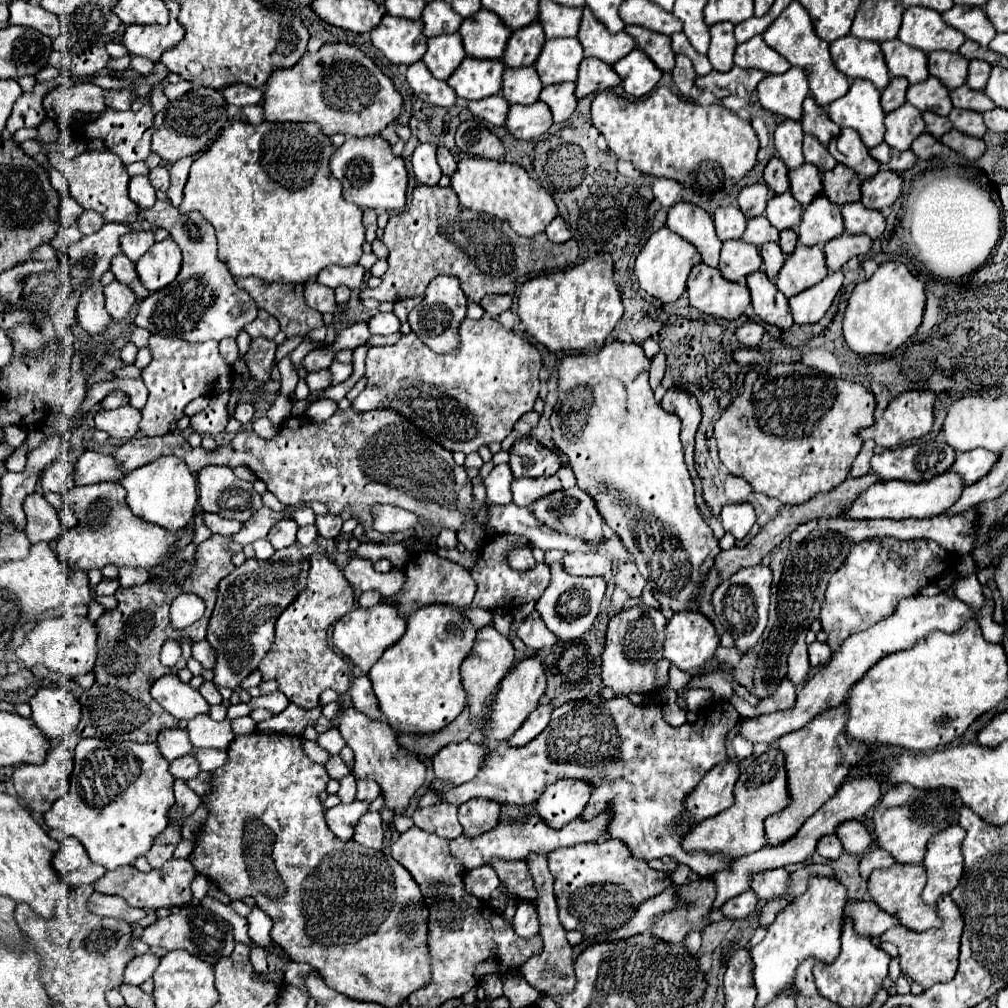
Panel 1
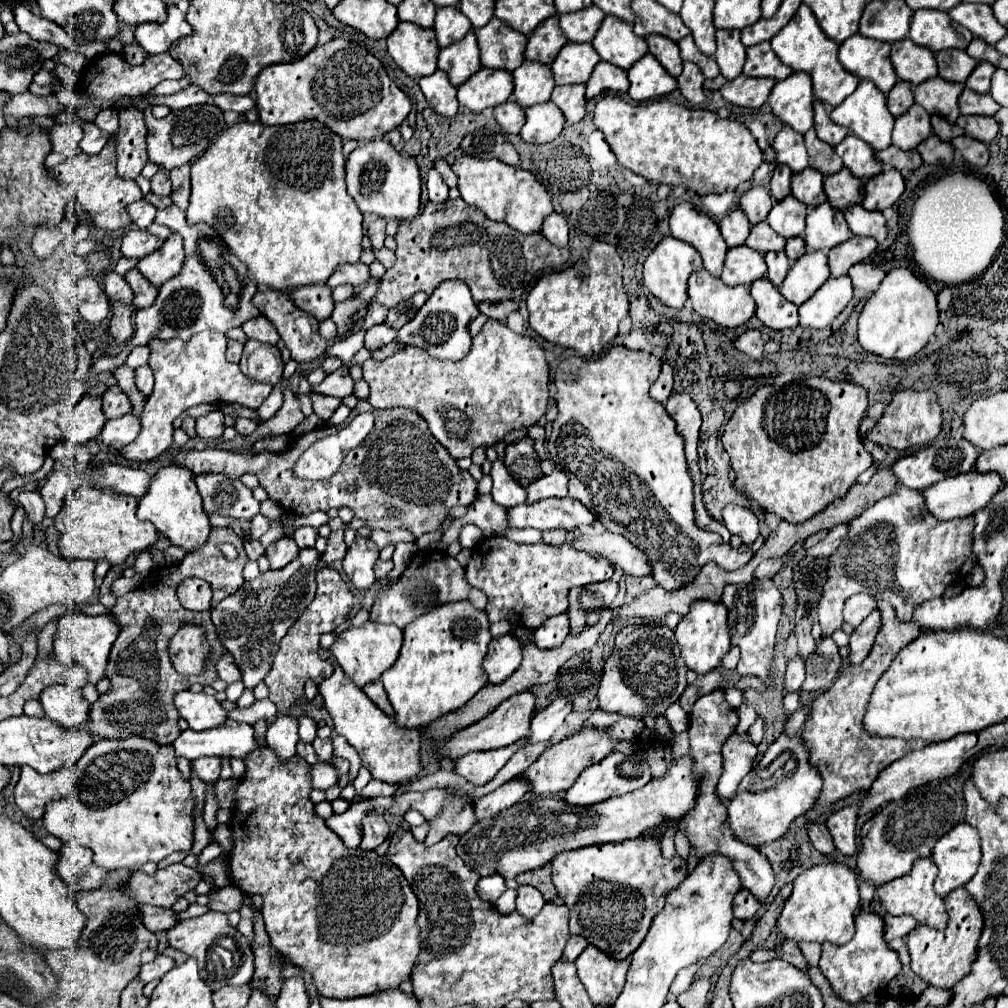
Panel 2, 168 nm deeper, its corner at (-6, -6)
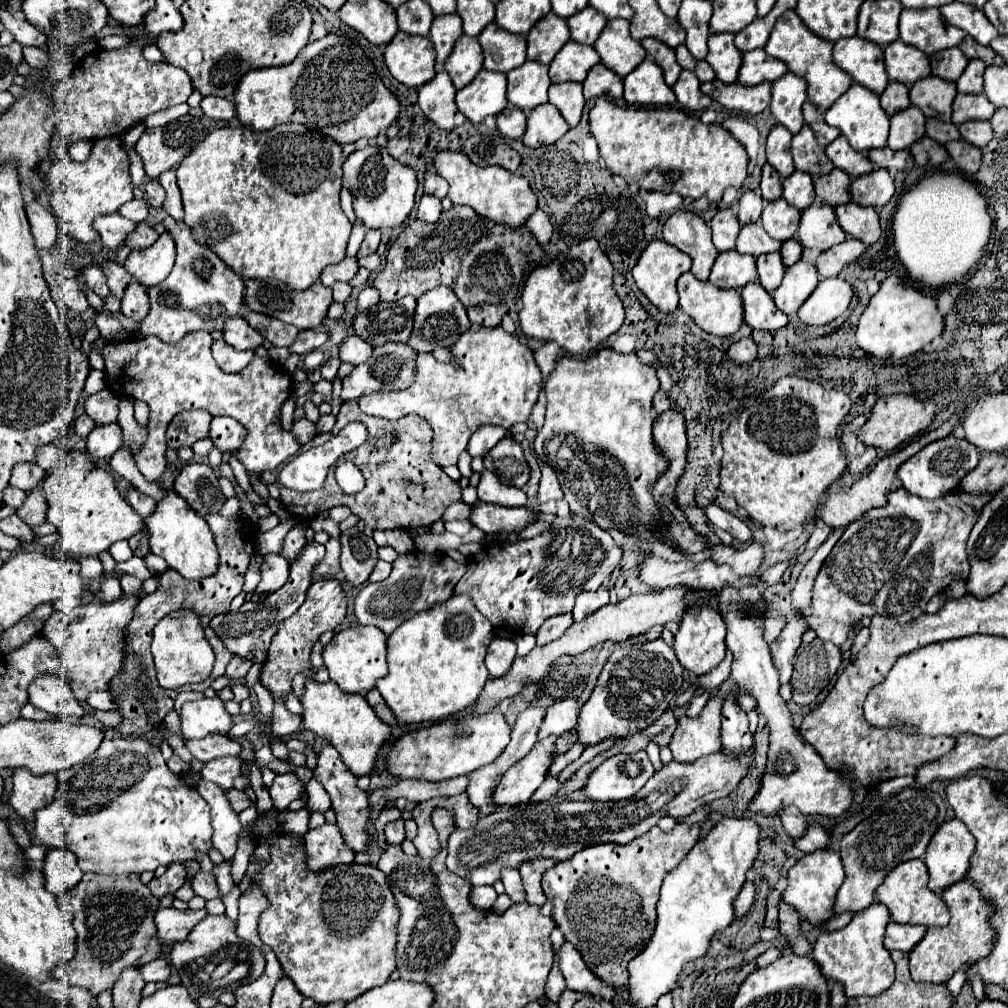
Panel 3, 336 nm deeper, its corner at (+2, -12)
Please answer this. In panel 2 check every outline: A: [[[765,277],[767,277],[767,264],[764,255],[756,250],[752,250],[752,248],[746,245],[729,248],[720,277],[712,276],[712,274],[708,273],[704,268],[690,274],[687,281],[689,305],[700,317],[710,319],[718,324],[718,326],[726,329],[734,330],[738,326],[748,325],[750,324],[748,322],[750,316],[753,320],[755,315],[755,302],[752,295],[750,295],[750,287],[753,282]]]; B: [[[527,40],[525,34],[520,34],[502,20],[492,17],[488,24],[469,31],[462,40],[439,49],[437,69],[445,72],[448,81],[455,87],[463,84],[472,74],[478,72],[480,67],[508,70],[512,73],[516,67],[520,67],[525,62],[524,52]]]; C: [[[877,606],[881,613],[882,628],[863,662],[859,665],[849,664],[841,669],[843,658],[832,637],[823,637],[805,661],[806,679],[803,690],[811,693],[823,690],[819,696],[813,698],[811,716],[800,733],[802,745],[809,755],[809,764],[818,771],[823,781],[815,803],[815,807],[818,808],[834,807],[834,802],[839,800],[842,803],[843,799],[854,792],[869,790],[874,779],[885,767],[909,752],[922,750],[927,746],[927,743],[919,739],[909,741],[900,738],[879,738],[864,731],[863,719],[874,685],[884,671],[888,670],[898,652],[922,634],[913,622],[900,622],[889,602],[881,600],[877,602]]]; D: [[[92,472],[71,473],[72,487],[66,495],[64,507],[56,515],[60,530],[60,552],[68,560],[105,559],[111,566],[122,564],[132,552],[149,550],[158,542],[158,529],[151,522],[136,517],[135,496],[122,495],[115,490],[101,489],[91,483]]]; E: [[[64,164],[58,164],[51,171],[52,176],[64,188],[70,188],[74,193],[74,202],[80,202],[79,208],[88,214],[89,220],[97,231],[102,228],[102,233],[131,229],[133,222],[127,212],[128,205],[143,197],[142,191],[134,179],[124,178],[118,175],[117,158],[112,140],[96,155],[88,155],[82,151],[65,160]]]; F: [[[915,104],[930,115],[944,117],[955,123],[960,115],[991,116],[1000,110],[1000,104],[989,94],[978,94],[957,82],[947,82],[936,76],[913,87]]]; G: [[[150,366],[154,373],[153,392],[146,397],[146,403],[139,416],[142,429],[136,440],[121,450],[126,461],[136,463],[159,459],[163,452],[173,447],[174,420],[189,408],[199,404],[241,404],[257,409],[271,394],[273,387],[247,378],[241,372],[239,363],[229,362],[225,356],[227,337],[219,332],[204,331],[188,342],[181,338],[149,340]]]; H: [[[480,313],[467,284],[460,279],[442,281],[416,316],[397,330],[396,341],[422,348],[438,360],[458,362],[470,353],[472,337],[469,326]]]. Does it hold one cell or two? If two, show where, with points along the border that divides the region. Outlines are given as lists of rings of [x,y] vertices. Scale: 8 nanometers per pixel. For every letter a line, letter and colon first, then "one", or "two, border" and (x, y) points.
A: two, border (718, 277), (728, 285), (740, 284), (749, 288)
B: two, border (473, 30), (479, 50), (481, 66)
C: two, border (841, 669), (831, 684), (823, 691)
D: one
E: one
F: two, border (964, 86), (957, 99), (958, 109), (961, 114)
G: one
H: one

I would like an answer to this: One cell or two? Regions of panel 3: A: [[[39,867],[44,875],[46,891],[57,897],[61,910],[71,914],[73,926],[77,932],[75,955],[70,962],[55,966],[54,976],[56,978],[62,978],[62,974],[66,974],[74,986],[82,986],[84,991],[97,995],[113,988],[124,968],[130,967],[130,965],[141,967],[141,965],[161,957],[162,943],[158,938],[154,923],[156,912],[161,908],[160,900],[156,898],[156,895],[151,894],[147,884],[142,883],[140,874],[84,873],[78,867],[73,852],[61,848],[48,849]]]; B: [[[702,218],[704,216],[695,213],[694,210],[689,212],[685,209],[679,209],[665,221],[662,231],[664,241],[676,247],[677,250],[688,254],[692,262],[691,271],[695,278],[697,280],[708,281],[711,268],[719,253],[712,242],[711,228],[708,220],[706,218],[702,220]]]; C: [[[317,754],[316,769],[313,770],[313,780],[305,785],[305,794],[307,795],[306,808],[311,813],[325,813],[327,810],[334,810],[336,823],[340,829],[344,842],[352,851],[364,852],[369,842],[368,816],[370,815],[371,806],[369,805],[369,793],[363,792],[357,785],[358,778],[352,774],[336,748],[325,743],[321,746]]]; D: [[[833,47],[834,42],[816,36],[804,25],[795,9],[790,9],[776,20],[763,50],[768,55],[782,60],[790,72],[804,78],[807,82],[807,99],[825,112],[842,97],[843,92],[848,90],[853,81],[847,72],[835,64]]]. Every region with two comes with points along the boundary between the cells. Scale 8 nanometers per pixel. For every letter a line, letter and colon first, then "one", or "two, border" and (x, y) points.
A: two, border (84, 873), (76, 885), (57, 897)
B: one
C: two, border (313, 779), (321, 785), (329, 796), (331, 808)
D: one

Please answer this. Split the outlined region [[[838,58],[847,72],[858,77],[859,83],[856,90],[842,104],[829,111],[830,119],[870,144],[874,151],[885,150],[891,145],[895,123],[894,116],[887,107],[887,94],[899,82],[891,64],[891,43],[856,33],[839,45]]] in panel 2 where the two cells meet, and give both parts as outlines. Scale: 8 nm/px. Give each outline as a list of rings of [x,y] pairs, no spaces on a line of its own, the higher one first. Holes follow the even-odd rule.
[[[854,34],[839,45],[838,58],[847,72],[870,80],[883,94],[889,94],[899,79],[891,64],[891,43]]]
[[[859,79],[858,86],[842,104],[829,111],[830,119],[849,133],[870,144],[874,151],[885,150],[891,145],[891,135],[895,123],[894,116],[887,107],[887,94],[883,94],[870,80]]]

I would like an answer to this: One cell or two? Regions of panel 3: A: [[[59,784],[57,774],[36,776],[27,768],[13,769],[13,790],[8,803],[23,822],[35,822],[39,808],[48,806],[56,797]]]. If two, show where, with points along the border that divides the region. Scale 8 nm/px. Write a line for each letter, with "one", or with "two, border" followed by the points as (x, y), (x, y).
A: one

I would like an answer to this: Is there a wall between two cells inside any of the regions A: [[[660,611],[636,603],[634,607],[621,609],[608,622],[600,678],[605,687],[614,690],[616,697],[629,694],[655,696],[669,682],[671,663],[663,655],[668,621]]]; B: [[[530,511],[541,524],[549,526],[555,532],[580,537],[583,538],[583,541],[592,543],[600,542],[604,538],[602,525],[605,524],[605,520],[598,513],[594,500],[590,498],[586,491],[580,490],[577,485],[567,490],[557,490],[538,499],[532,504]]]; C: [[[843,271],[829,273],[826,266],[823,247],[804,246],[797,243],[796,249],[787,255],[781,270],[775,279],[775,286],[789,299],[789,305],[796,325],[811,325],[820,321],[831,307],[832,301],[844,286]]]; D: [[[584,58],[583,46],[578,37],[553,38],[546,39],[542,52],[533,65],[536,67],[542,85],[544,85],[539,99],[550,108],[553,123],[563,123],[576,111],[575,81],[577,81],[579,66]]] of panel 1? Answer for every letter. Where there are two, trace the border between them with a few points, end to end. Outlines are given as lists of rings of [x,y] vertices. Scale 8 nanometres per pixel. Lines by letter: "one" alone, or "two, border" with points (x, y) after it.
A: one
B: one
C: two, border (829, 273), (819, 282), (788, 298)
D: two, border (574, 82), (561, 81), (544, 86)

